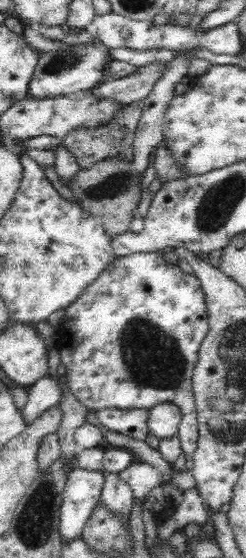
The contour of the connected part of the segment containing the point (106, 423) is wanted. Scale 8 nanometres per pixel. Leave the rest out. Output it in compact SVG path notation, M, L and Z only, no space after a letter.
M104 409L95 412L97 424L109 431L144 442L148 434L147 410Z

